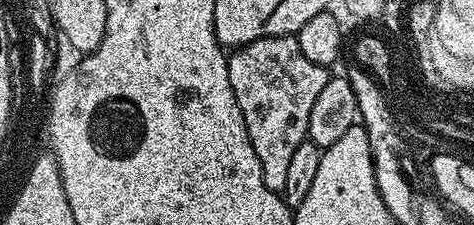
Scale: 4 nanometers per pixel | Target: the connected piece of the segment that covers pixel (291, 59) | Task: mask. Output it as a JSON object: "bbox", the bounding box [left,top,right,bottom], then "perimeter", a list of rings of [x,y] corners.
{"bbox":[228,35,331,194],"perimeter":[[[294,35],[288,37],[261,37],[247,45],[237,46],[229,54],[228,79],[232,79],[232,91],[236,95],[236,103],[240,103],[240,115],[244,115],[244,123],[248,127],[248,139],[252,139],[252,147],[260,159],[264,183],[273,193],[281,194],[284,190],[284,182],[288,175],[288,166],[290,166],[292,155],[296,151],[296,147],[300,147],[300,143],[307,140],[308,115],[312,115],[312,103],[316,103],[316,95],[320,95],[320,91],[324,88],[324,83],[328,83],[331,75],[331,70],[327,66],[321,65],[320,63],[312,63],[312,59],[307,59],[304,51],[300,51],[300,43],[298,42],[297,36]]]}

